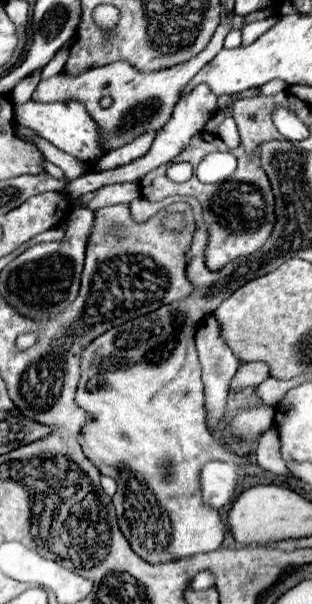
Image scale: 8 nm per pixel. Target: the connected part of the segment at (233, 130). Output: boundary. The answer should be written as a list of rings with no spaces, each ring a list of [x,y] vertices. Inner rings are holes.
[[[228,116],[220,128],[218,128],[218,136],[224,140],[224,144],[228,148],[236,148],[240,144],[240,136],[238,136],[238,128],[236,128],[236,122],[232,120],[232,116]]]

